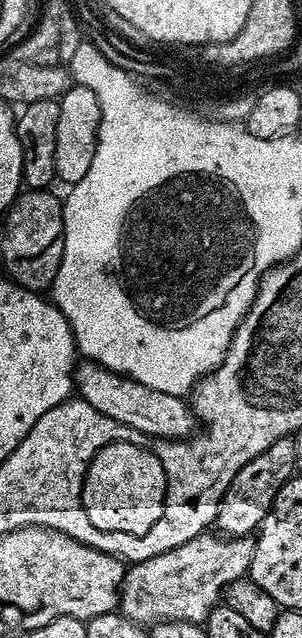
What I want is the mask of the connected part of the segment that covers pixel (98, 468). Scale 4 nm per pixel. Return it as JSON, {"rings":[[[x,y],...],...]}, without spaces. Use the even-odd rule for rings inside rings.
{"rings":[[[113,441],[104,445],[89,461],[88,470],[84,475],[81,488],[81,505],[84,508],[85,519],[93,527],[98,527],[101,533],[129,534],[132,537],[142,537],[159,521],[163,515],[166,495],[166,472],[162,461],[146,446]]]}

